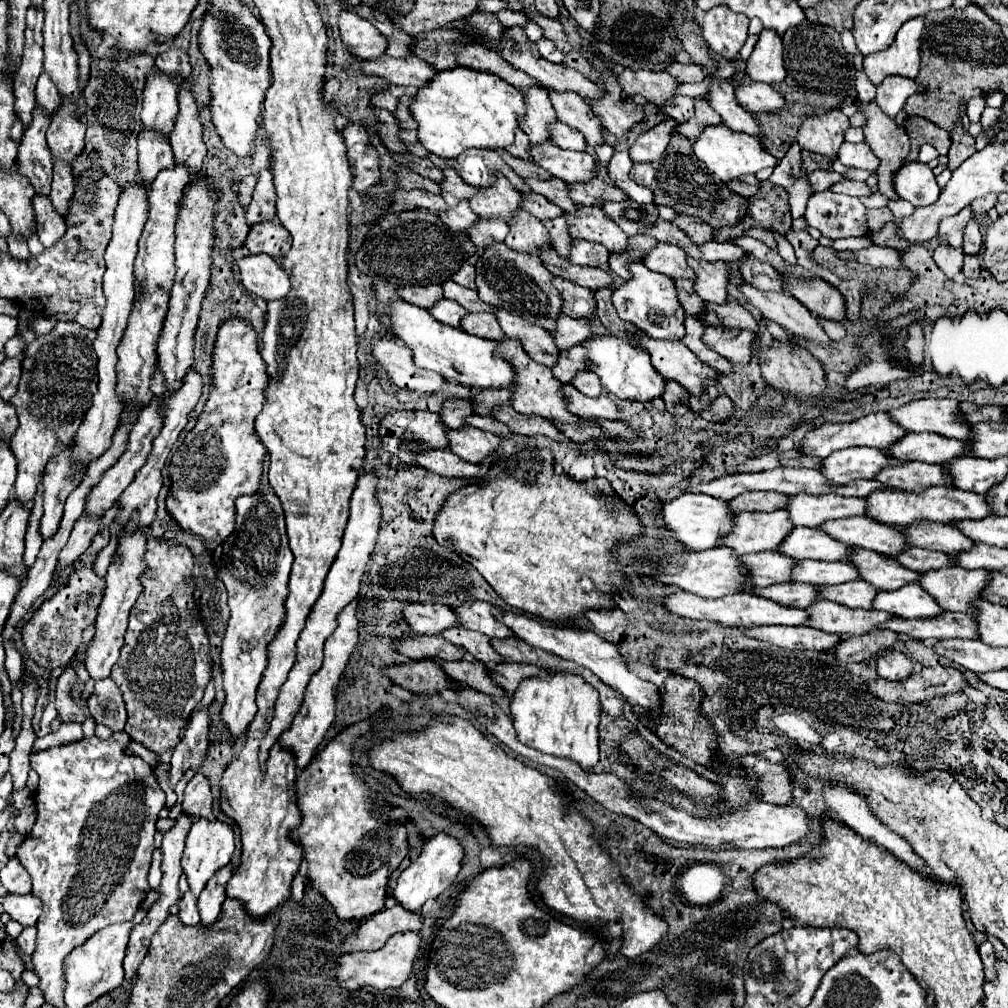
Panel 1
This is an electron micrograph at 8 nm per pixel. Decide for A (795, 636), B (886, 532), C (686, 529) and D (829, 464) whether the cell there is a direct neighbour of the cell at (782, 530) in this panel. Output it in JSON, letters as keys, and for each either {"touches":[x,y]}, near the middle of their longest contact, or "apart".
{"A":"apart","B":"apart","C":{"touches":[728,530]},"D":"apart"}

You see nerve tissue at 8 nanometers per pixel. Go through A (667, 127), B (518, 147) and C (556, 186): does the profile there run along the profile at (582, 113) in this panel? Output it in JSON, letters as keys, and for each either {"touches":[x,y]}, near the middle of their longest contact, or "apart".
{"A":"apart","B":"apart","C":"apart"}

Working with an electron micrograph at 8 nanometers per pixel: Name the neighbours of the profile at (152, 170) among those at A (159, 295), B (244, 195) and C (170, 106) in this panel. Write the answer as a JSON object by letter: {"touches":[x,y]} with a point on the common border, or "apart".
{"A":{"touches":[158,174]},"B":"apart","C":{"touches":[155,132]}}

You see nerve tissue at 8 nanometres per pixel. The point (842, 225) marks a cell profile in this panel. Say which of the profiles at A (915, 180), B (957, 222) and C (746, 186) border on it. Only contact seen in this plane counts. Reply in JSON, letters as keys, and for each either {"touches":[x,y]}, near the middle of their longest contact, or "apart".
{"A":"apart","B":"apart","C":"apart"}

